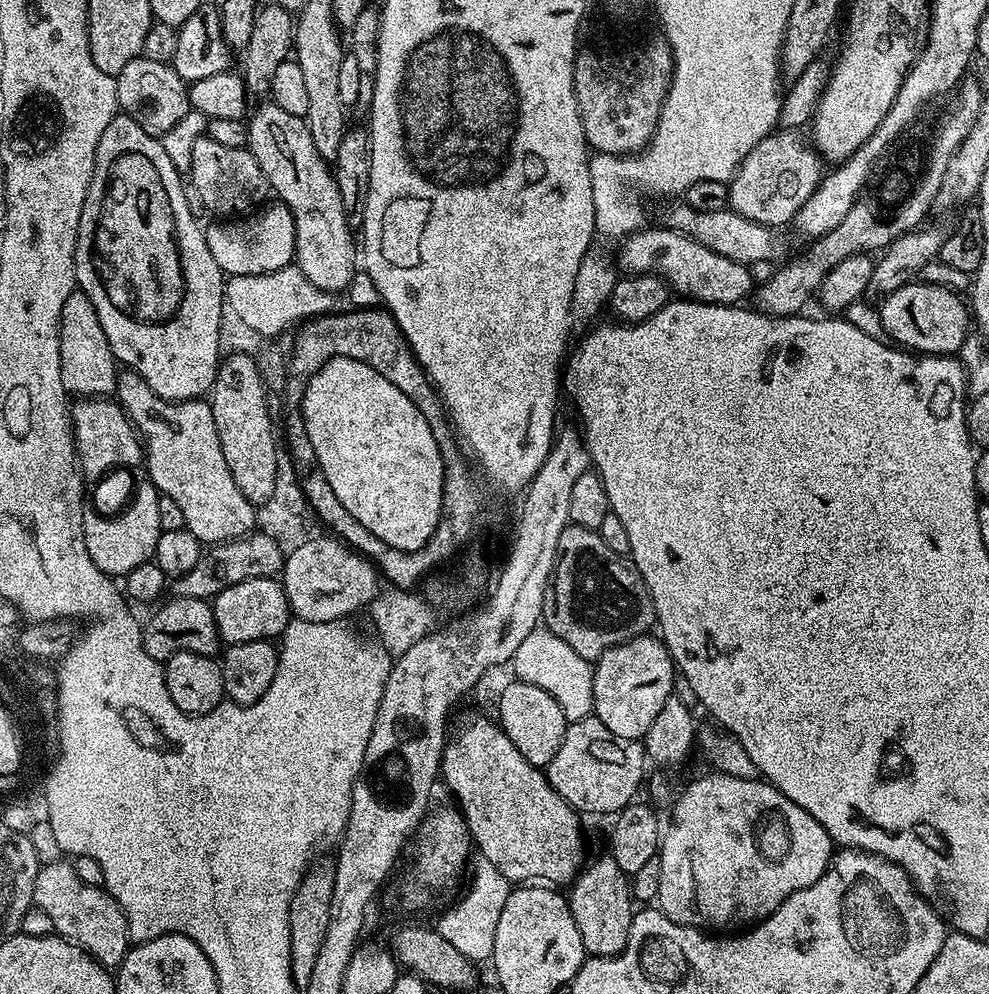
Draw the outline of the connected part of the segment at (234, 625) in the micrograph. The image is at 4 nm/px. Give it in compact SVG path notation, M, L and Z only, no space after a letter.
M271 576L250 578L246 582L223 588L211 601L211 606L218 634L225 645L283 637L290 619L284 587L279 579Z

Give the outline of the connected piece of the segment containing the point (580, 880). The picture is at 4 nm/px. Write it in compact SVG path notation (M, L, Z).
M604 854L590 864L570 885L572 893L569 891L566 896L570 914L574 914L574 922L578 926L578 934L582 934L582 946L588 956L616 956L630 938L634 915L630 877L618 870L618 862L614 862L611 854Z

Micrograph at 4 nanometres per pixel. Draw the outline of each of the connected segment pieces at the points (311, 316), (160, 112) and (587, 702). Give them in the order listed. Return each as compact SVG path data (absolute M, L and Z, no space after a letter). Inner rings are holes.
M295 263L286 265L282 270L274 270L270 274L242 274L228 276L224 282L225 305L247 322L254 330L258 330L261 338L276 336L287 328L295 329L305 320L315 320L317 316L326 316L333 311L333 293L322 290L302 274Z
M146 57L131 59L116 76L116 102L121 109L130 112L139 112L144 107L144 113L138 116L140 124L151 136L161 138L187 114L191 104L187 83L173 70L171 63Z
M537 626L534 630L530 630L528 637L522 641L522 646L514 650L510 661L511 668L513 672L511 675L515 679L530 686L538 686L538 690L546 690L546 694L550 694L550 698L558 702L558 707L569 724L593 715L593 665L571 646L566 646L566 642L562 642L562 638L558 638L558 634L554 634L549 628Z

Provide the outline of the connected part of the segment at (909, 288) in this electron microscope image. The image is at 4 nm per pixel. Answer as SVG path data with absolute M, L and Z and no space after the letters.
M909 282L879 301L878 311L888 340L916 354L946 356L959 353L970 335L970 308L940 284Z

